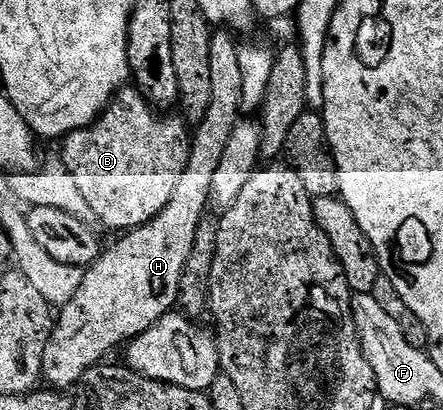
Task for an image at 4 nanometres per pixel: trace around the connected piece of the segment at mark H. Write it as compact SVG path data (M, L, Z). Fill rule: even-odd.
M229 31L212 32L209 43L210 86L213 92L210 96L209 111L205 119L194 126L191 138L191 154L185 163L185 171L181 171L181 180L177 183L177 191L173 191L173 199L148 225L124 232L116 245L111 245L100 252L92 265L86 266L81 285L67 305L58 310L53 321L53 328L49 339L45 343L43 356L42 380L48 381L50 388L55 391L72 389L85 375L85 371L100 364L103 357L114 345L120 347L141 336L149 327L153 327L176 308L181 287L181 271L185 271L185 259L189 259L189 251L193 251L195 232L205 220L203 208L208 208L213 185L213 171L221 165L221 155L225 155L225 143L229 135L233 135L235 126L241 120L241 70L238 53L240 42L235 42L236 36Z

